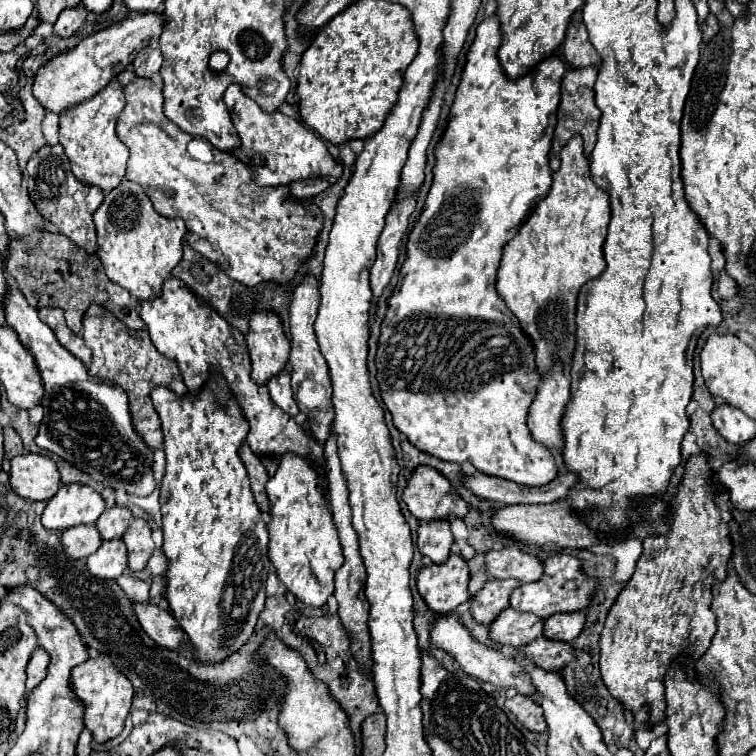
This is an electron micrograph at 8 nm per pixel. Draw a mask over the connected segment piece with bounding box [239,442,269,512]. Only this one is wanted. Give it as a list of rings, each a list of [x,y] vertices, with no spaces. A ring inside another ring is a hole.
[[[247,442],[239,448],[239,458],[247,468],[247,474],[249,474],[249,480],[251,480],[251,492],[255,496],[259,510],[269,512],[269,502],[267,502],[267,494],[265,494],[265,484],[269,480],[269,474],[265,470],[265,466],[261,464],[259,458],[255,458],[255,454],[247,446]]]

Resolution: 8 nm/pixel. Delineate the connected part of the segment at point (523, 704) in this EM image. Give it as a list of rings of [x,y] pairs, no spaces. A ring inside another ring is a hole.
[[[515,694],[513,698],[505,700],[505,706],[517,716],[517,720],[527,730],[531,730],[531,732],[545,732],[547,730],[547,724],[545,724],[545,718],[543,718],[543,710],[533,698]]]

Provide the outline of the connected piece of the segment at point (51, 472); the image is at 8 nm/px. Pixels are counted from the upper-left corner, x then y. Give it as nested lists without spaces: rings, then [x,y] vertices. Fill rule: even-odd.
[[[21,454],[11,460],[9,484],[21,498],[47,502],[59,490],[59,470],[45,454]]]

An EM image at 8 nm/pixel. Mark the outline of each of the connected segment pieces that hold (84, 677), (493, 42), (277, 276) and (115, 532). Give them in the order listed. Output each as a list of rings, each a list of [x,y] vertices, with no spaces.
[[[99,654],[97,658],[89,658],[87,662],[75,666],[71,670],[71,688],[75,696],[83,702],[83,724],[93,734],[95,742],[103,744],[121,734],[123,722],[131,708],[133,686],[127,678],[123,678],[123,674],[119,674],[111,658]]]
[[[493,14],[477,26],[477,36],[475,36],[475,40],[473,40],[473,44],[467,52],[467,62],[461,70],[461,82],[457,86],[455,100],[453,100],[453,106],[451,106],[453,118],[449,120],[447,130],[441,138],[439,146],[435,148],[437,162],[435,162],[435,168],[433,168],[433,184],[431,184],[431,190],[427,194],[425,208],[423,208],[423,212],[417,220],[417,226],[421,226],[421,228],[413,228],[409,238],[407,238],[407,258],[405,258],[405,262],[399,270],[399,284],[395,286],[393,294],[387,300],[389,308],[387,308],[385,318],[383,318],[375,364],[377,364],[377,380],[379,380],[379,388],[381,388],[381,398],[387,404],[387,410],[393,416],[393,424],[401,434],[407,436],[407,440],[415,448],[419,448],[419,450],[423,450],[431,456],[437,456],[441,460],[447,460],[447,462],[459,462],[459,464],[469,462],[479,472],[485,472],[489,476],[513,480],[513,482],[529,486],[529,488],[539,488],[539,486],[545,486],[547,482],[551,482],[557,476],[557,466],[555,466],[555,460],[553,460],[551,452],[545,446],[541,446],[539,442],[535,442],[529,428],[527,428],[527,412],[529,412],[529,406],[535,398],[541,376],[535,368],[533,344],[527,338],[527,334],[519,328],[519,320],[515,318],[515,314],[497,296],[495,280],[497,280],[497,268],[499,268],[499,260],[501,260],[501,250],[515,236],[515,232],[511,232],[511,230],[521,226],[521,222],[527,218],[531,208],[549,194],[553,172],[549,168],[547,156],[549,156],[549,150],[551,150],[551,138],[553,138],[553,130],[555,130],[555,126],[549,126],[549,116],[555,114],[557,106],[559,106],[561,78],[565,74],[565,64],[561,62],[559,56],[551,56],[551,58],[539,62],[529,74],[525,74],[517,80],[509,80],[509,78],[505,78],[503,68],[499,66],[497,48],[499,48],[499,20]]]
[[[135,78],[123,88],[123,94],[125,108],[117,120],[117,136],[131,150],[127,162],[127,178],[131,182],[137,182],[145,190],[145,194],[153,202],[153,208],[167,218],[183,218],[187,224],[187,244],[195,252],[219,264],[229,278],[241,282],[243,286],[253,288],[259,282],[273,282],[279,286],[289,284],[295,278],[299,266],[313,254],[317,234],[323,228],[323,212],[319,210],[319,206],[315,206],[311,200],[295,198],[289,192],[289,186],[257,186],[253,170],[241,160],[237,160],[228,152],[212,150],[206,140],[193,139],[187,132],[179,130],[163,114],[161,82]]]
[[[107,508],[97,522],[97,528],[103,536],[103,540],[113,540],[113,538],[121,538],[125,534],[125,530],[129,528],[129,520],[131,520],[131,512],[127,508]]]

